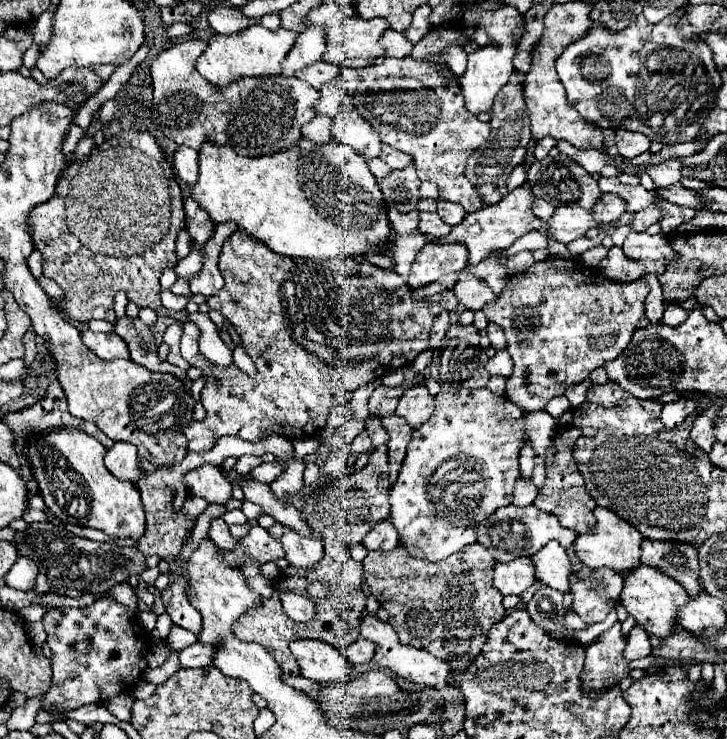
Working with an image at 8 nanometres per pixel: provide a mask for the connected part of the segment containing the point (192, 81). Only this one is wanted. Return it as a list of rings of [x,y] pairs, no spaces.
[[[187,39],[159,53],[153,61],[153,123],[177,145],[199,149],[205,141],[215,141],[229,145],[243,157],[271,155],[295,145],[301,127],[315,117],[313,107],[319,101],[319,91],[297,77],[285,75],[243,77],[227,87],[215,87],[195,69],[195,59],[205,47],[207,43],[201,39]]]

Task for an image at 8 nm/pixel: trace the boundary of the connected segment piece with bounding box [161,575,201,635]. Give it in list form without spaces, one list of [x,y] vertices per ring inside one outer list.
[[[177,575],[177,577],[173,577],[171,585],[165,591],[161,591],[161,599],[163,599],[165,609],[171,615],[175,625],[199,635],[201,633],[201,617],[199,617],[199,611],[193,609],[191,603],[187,601],[185,587],[187,587],[187,579],[183,575]]]

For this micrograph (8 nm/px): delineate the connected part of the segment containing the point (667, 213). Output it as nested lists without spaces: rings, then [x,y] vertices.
[[[663,203],[663,217],[659,219],[663,233],[669,233],[671,229],[677,229],[679,225],[691,221],[695,217],[695,209],[693,207],[681,207],[681,205],[673,205],[673,203]]]

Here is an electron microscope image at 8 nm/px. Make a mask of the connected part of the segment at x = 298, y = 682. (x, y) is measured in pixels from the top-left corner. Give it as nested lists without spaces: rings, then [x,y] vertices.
[[[279,673],[281,675],[281,681],[283,683],[287,683],[287,685],[291,685],[291,687],[297,687],[299,691],[303,691],[303,693],[307,693],[311,699],[315,699],[315,697],[319,697],[319,685],[317,683],[313,683],[313,681],[309,681],[309,679],[305,679],[305,677],[291,677],[291,675],[283,675],[283,673]]]

